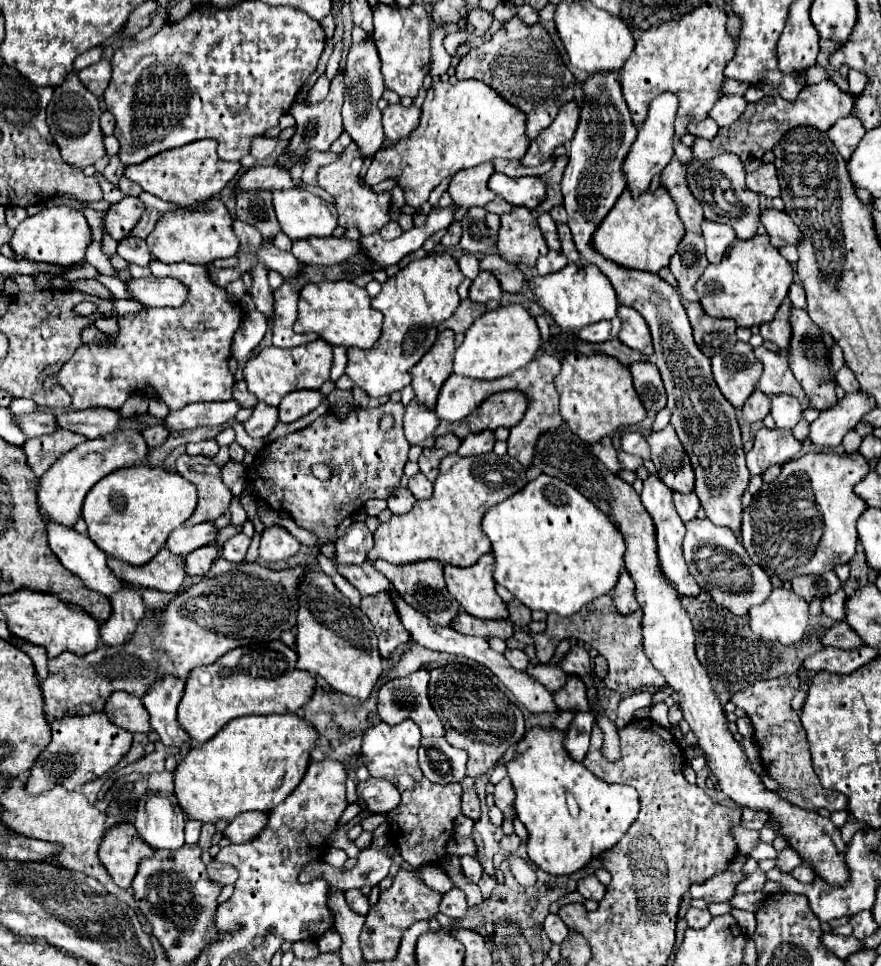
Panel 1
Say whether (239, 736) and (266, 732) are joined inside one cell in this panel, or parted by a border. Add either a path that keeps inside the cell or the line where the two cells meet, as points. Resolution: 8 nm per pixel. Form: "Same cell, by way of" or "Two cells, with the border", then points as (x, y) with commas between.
Same cell, by way of (248, 736)

